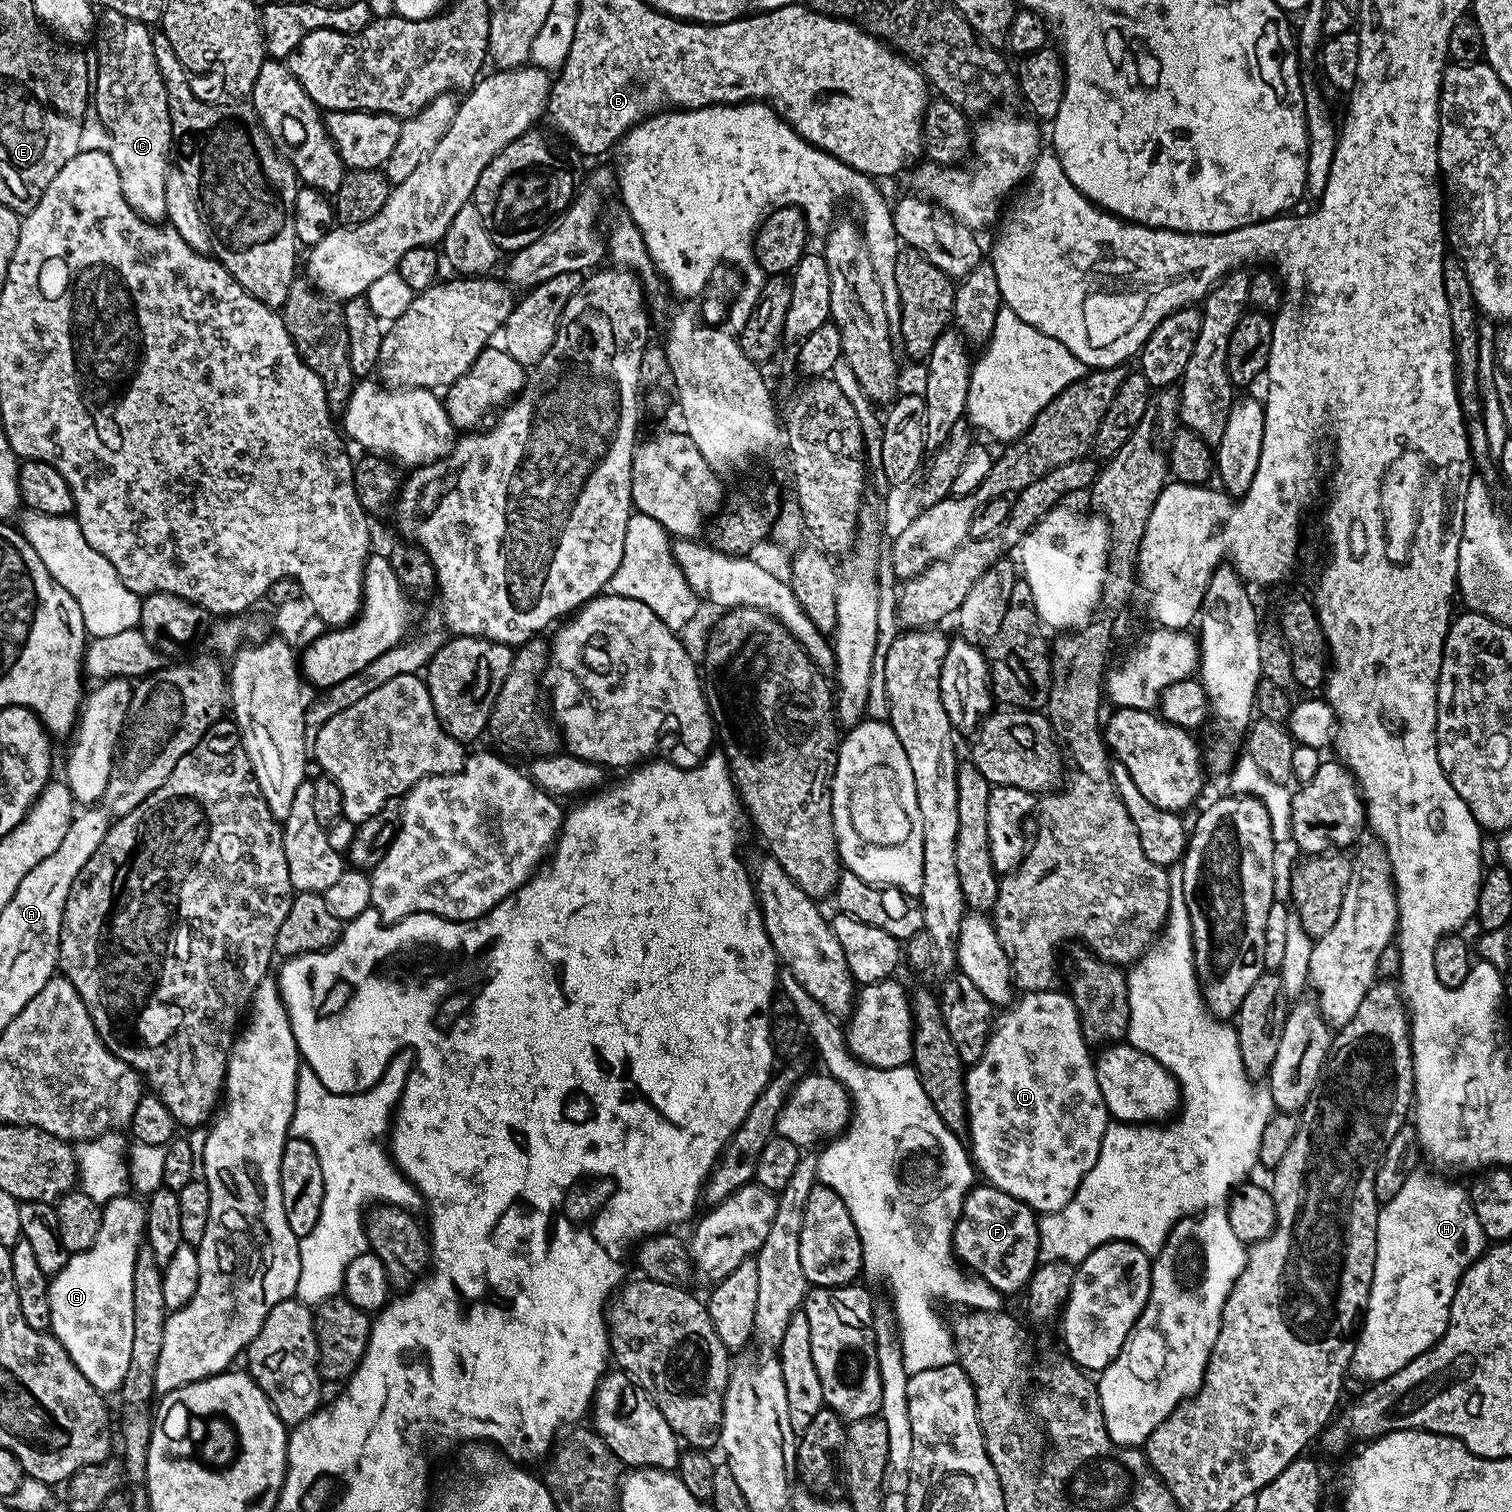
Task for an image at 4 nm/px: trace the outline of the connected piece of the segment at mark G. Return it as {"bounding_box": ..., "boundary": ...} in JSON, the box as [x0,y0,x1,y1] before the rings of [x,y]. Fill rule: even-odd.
{"bounding_box":[50,1194,147,1394],"boundary":[[[132,1194],[103,1205],[102,1230],[89,1248],[71,1253],[62,1270],[51,1277],[50,1332],[82,1370],[86,1382],[101,1394],[119,1393],[130,1366],[134,1339],[134,1262],[146,1235],[147,1207]]]}

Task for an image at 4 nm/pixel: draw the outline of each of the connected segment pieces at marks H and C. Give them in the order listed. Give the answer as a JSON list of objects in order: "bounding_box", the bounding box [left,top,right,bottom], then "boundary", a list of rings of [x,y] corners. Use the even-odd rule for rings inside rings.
[{"bounding_box":[1350,1166,1486,1382],"boundary":[[[1417,1166],[1410,1178],[1406,1178],[1402,1190],[1398,1190],[1394,1198],[1383,1201],[1378,1214],[1374,1282],[1370,1286],[1368,1306],[1362,1313],[1362,1323],[1355,1337],[1350,1369],[1353,1377],[1356,1375],[1360,1380],[1368,1380],[1364,1382],[1385,1380],[1390,1378],[1390,1374],[1398,1374],[1402,1366],[1438,1343],[1448,1328],[1454,1294],[1464,1271],[1486,1251],[1484,1231],[1478,1222],[1478,1214],[1474,1214],[1468,1188],[1460,1184],[1447,1184],[1435,1171],[1425,1168]]]},{"bounding_box":[94,8,174,222],"boundary":[[[106,8],[96,17],[95,40],[94,116],[96,112],[95,119],[107,130],[109,141],[113,140],[115,136],[120,136],[120,142],[110,142],[110,155],[118,170],[118,178],[122,182],[122,194],[138,216],[153,222],[163,221],[166,217],[166,174],[170,167],[168,151],[170,153],[173,151],[174,141],[168,109],[168,95],[164,79],[154,58],[152,32],[149,25],[138,22],[134,18],[126,18],[126,14],[118,14],[114,10]],[[118,122],[122,124],[122,130],[118,130],[118,126],[116,126]]]}]

